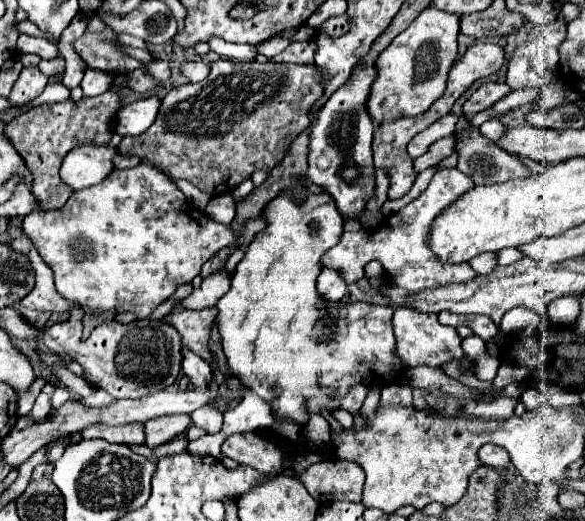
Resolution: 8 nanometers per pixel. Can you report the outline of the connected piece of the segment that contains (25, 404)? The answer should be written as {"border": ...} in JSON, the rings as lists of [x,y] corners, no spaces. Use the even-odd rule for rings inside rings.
{"border":[[[37,378],[26,395],[19,397],[17,409],[19,416],[27,415],[32,410],[36,398],[42,392],[42,388],[46,383],[47,381],[44,378]]]}

